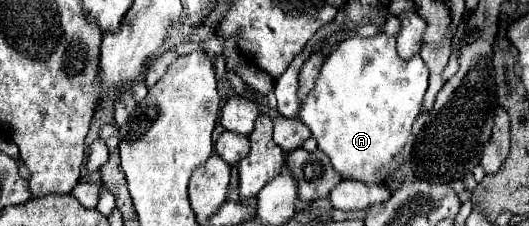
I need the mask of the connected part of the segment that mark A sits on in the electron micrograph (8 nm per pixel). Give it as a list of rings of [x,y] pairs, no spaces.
[[[378,33],[372,37],[354,35],[342,41],[324,61],[314,89],[306,97],[306,103],[300,109],[300,119],[310,127],[312,137],[318,141],[318,149],[324,151],[334,169],[346,179],[358,179],[366,183],[378,181],[378,171],[390,165],[394,157],[404,149],[412,139],[412,125],[420,115],[422,97],[426,93],[429,70],[426,63],[414,55],[402,59],[396,53],[396,43],[392,35]]]

